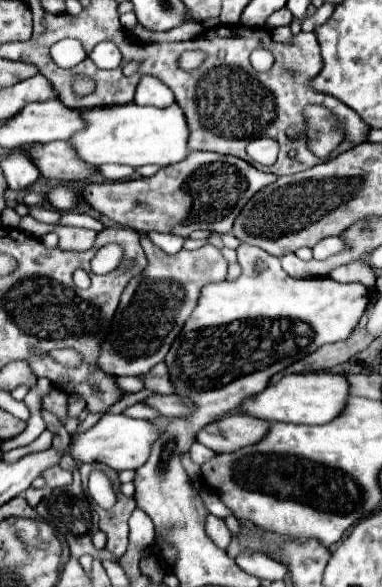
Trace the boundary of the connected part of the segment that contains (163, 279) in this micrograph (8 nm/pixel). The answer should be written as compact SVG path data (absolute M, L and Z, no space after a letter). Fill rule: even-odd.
M145 234L140 243L149 259L147 268L129 280L119 308L113 316L113 332L105 336L99 350L97 366L111 376L139 376L149 372L159 364L175 336L181 332L185 320L193 312L199 292L209 282L221 282L227 276L225 258L219 248L205 244L199 250L179 250L177 254L167 254L157 248Z

